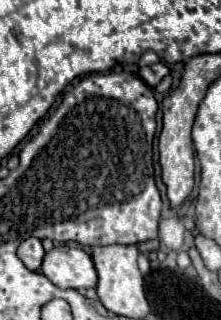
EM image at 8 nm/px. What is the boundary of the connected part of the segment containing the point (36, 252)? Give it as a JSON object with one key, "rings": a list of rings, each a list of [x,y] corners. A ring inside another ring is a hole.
{"rings":[[[36,237],[24,239],[18,245],[16,255],[20,257],[20,261],[30,269],[30,271],[38,271],[42,265],[42,257],[44,257],[44,249],[42,249],[42,241]]]}

